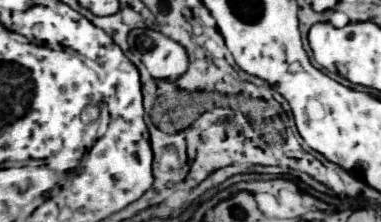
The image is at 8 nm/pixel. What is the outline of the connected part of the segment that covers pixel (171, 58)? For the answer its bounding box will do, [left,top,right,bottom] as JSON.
[128,28,188,80]

